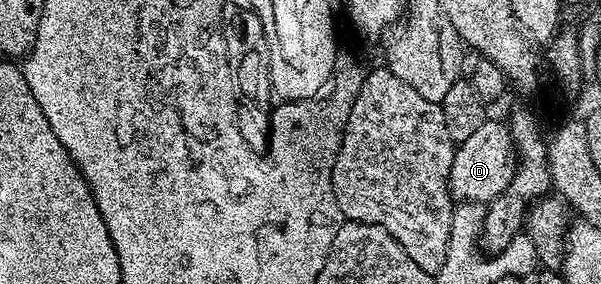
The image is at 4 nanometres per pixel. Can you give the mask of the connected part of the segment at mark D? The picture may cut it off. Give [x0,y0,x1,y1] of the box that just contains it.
[446,120,514,203]

